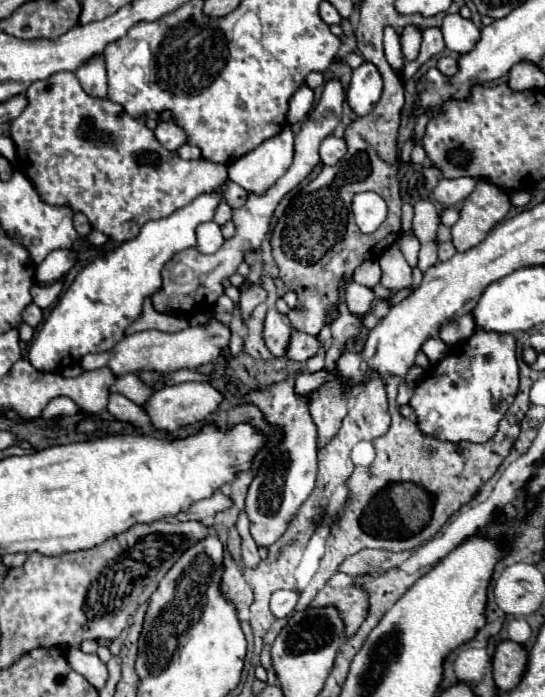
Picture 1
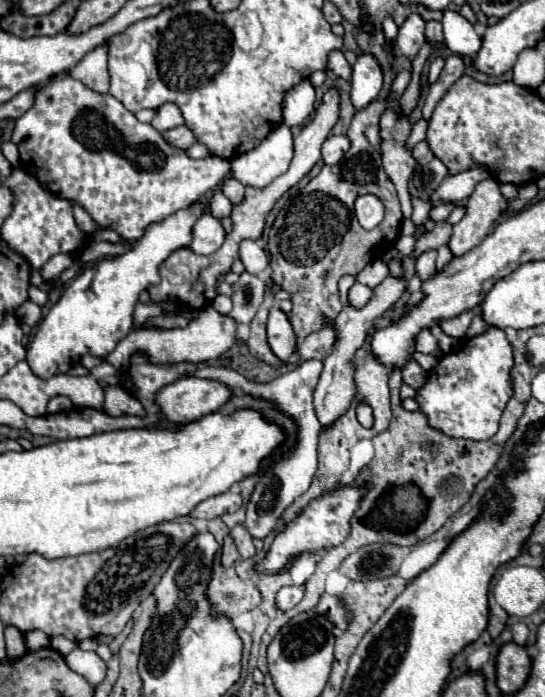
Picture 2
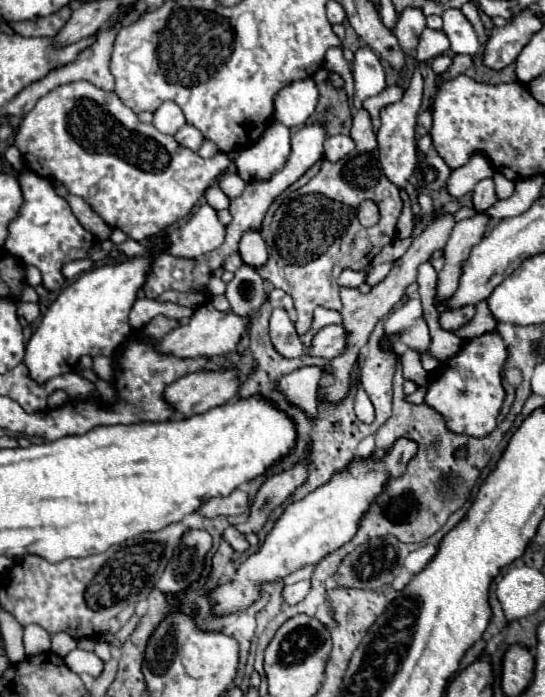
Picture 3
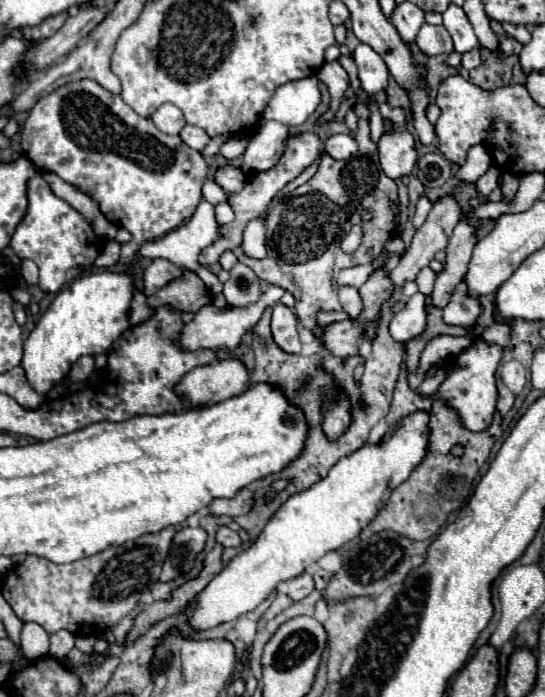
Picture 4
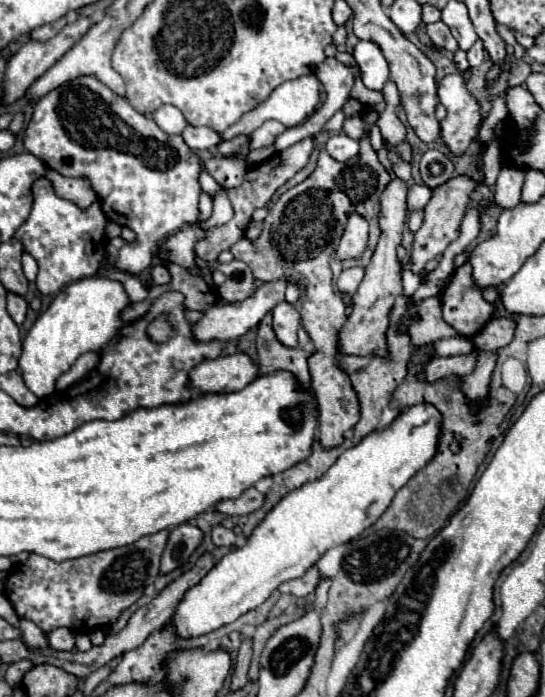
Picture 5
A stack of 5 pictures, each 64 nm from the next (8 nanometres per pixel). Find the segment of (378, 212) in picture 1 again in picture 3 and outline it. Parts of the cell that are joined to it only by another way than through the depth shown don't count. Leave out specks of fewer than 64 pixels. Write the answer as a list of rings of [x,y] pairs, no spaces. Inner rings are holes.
[[[366,200],[366,202],[362,202],[360,206],[358,206],[358,220],[360,220],[360,224],[362,226],[374,226],[378,220],[380,220],[380,216],[378,216],[378,208],[374,206],[374,202],[370,202],[370,200]]]

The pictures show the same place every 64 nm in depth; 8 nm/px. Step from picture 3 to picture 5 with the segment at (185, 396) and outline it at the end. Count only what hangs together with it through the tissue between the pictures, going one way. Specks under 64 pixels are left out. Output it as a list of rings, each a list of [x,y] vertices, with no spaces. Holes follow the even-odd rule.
[[[246,354],[220,356],[216,360],[200,362],[190,372],[190,386],[200,394],[228,394],[238,392],[256,378],[258,366]]]

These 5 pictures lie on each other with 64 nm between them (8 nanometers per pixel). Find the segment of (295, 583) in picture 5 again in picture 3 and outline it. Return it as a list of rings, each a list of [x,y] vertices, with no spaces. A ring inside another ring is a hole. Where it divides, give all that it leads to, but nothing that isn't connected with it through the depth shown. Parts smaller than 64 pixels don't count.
[[[302,580],[302,582],[296,582],[296,584],[290,584],[290,586],[284,586],[282,590],[282,598],[284,598],[284,604],[286,606],[294,606],[298,604],[310,590],[310,582],[308,580]]]

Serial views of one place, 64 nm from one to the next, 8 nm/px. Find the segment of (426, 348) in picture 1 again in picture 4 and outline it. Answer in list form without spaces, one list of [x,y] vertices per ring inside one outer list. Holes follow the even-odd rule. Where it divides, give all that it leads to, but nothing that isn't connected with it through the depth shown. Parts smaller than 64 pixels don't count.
[[[414,294],[406,306],[396,312],[390,320],[390,334],[396,342],[408,342],[420,336],[426,328],[426,312],[424,312],[424,294]]]

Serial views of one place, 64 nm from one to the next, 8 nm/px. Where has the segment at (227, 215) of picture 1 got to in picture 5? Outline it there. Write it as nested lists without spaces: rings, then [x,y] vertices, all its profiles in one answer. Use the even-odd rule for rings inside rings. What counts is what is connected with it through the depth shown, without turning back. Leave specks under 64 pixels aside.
[[[202,170],[202,174],[200,174],[200,186],[202,186],[202,192],[210,194],[212,198],[220,192],[220,184],[206,170]]]

